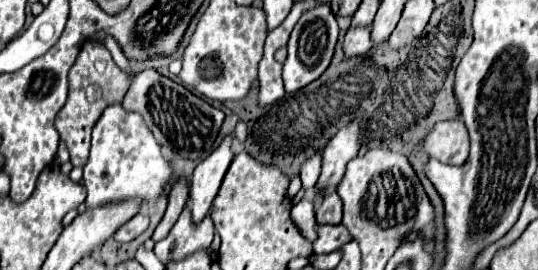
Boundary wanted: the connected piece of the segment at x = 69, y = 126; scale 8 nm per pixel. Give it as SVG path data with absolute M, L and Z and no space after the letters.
M86 40L82 44L82 48L76 56L76 62L72 64L72 68L68 72L68 100L54 120L60 140L68 146L72 166L86 164L88 150L90 150L90 132L92 132L96 120L100 118L100 112L104 112L104 108L108 108L108 104L122 102L132 80L134 80L134 74L124 72L114 62L110 50L102 42Z

